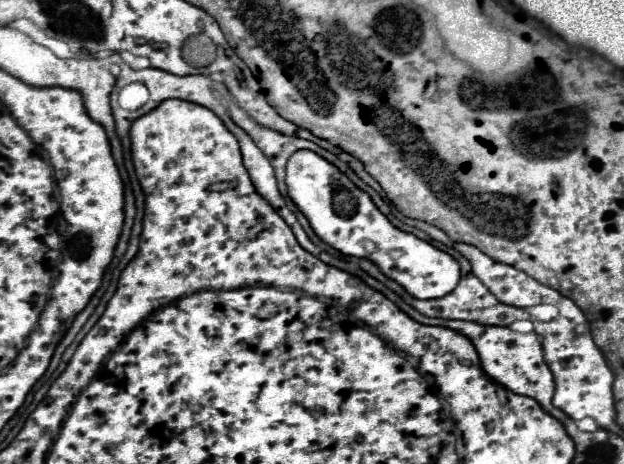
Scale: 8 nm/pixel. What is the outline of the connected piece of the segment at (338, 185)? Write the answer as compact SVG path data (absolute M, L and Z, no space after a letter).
M296 150L286 164L288 196L308 218L316 236L342 254L374 262L388 278L396 280L414 298L430 300L452 292L460 280L460 264L446 252L396 228L344 172L312 150Z

